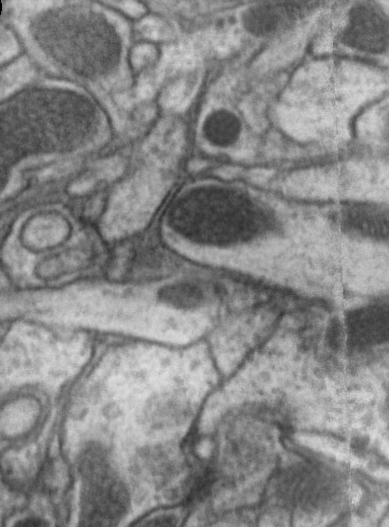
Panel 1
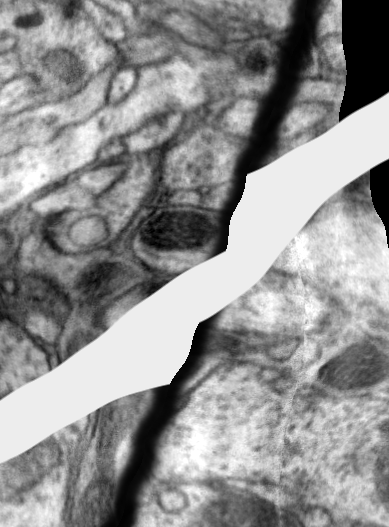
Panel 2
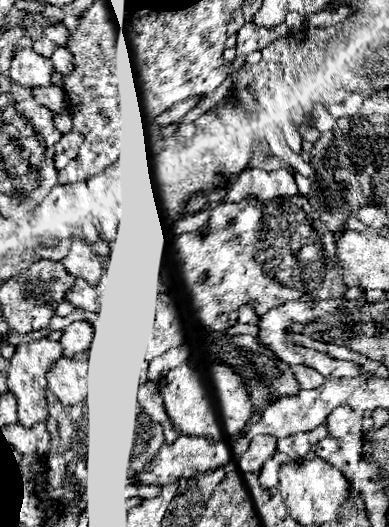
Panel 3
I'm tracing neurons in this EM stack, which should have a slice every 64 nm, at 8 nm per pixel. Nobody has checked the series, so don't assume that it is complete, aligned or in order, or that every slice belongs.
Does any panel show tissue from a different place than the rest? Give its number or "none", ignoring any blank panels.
3

